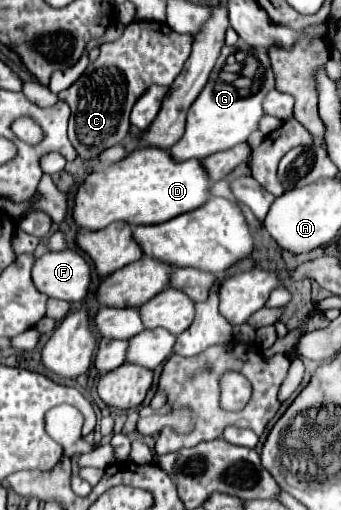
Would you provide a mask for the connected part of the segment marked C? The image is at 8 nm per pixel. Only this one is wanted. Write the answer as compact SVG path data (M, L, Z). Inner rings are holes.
M132 21L120 39L100 45L100 57L82 77L58 97L72 109L68 137L82 161L96 159L104 149L118 145L130 129L130 109L150 85L172 85L190 57L192 37L174 33L162 21Z

